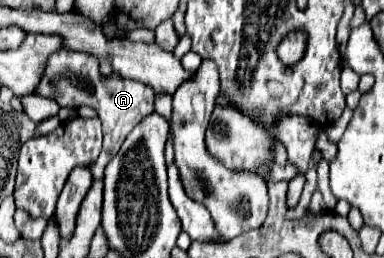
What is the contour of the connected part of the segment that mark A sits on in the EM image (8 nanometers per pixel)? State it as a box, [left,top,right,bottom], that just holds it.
[35,50,155,180]

